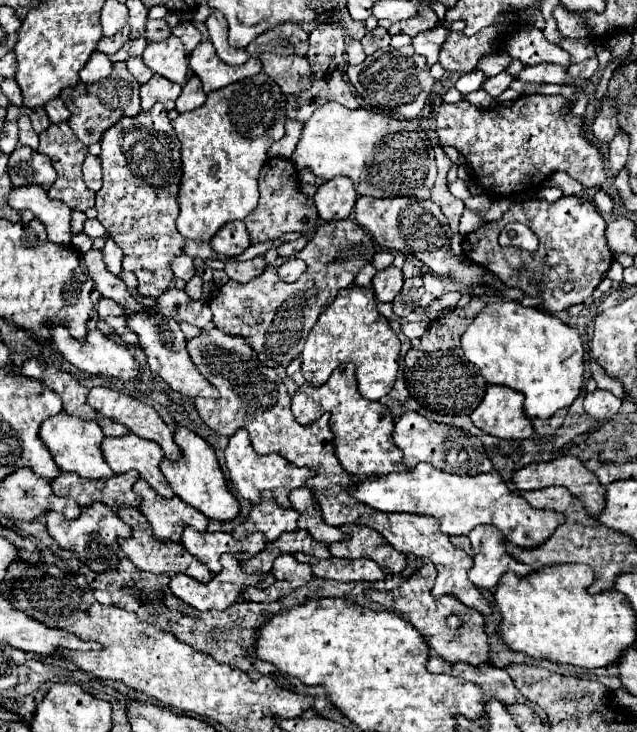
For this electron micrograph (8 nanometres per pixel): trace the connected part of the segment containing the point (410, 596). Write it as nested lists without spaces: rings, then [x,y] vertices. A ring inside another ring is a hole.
[[[427,562],[421,570],[417,570],[407,582],[403,582],[403,586],[395,592],[379,592],[379,590],[369,590],[369,598],[375,600],[377,604],[381,604],[385,610],[393,610],[397,614],[401,614],[403,618],[409,618],[411,614],[415,614],[415,620],[409,620],[417,630],[421,630],[425,634],[425,638],[429,640],[429,646],[435,650],[437,656],[441,656],[445,662],[465,662],[465,664],[487,664],[489,662],[489,640],[485,634],[485,620],[481,614],[471,612],[469,608],[465,608],[457,598],[453,596],[441,596],[435,598],[431,596],[431,588],[435,584],[435,576],[437,576],[437,568]],[[451,614],[459,614],[461,618],[465,618],[465,626],[451,630],[447,626],[447,616]]]

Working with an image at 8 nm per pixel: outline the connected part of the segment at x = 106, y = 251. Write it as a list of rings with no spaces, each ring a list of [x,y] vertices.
[[[105,234],[105,246],[103,246],[103,262],[107,266],[107,270],[115,276],[119,276],[121,272],[121,260],[123,260],[123,252],[119,250],[119,246],[113,242],[113,238],[109,234]]]

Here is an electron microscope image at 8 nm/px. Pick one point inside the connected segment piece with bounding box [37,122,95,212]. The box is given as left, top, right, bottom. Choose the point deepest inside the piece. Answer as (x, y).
(67, 152)

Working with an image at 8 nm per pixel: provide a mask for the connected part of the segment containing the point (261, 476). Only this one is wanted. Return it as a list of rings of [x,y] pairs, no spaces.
[[[237,430],[237,434],[233,434],[229,438],[229,446],[225,450],[225,466],[229,470],[229,478],[233,482],[233,486],[237,488],[237,492],[249,500],[251,504],[261,502],[261,492],[263,490],[271,490],[275,492],[275,500],[281,502],[281,506],[291,506],[289,502],[289,492],[293,488],[303,486],[309,478],[313,478],[315,474],[309,468],[297,468],[291,462],[285,462],[285,458],[281,458],[279,454],[269,454],[269,456],[259,456],[251,442],[249,436],[245,434],[245,430]]]

